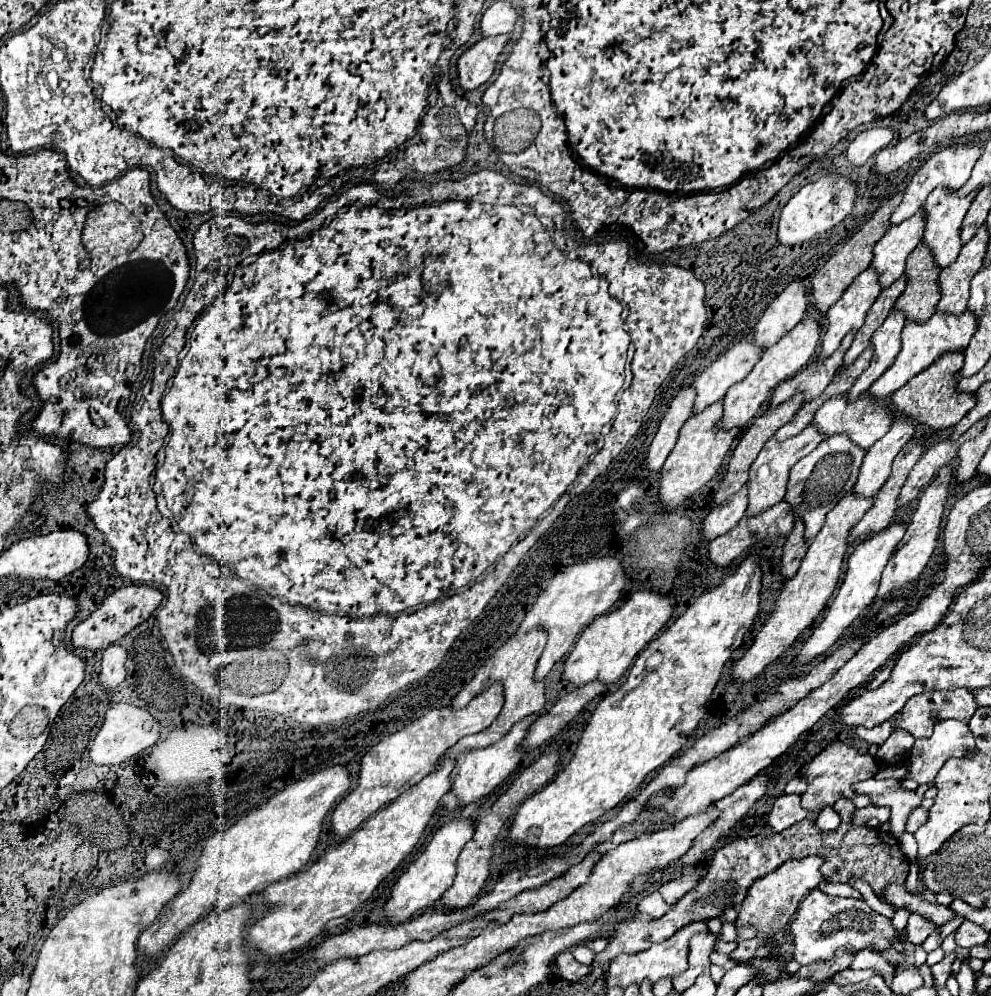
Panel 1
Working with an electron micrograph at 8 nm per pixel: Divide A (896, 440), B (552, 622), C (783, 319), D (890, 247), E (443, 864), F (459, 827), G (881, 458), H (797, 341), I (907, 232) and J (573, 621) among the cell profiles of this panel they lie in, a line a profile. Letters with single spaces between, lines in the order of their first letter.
A G
B J
C
D I
E F
H

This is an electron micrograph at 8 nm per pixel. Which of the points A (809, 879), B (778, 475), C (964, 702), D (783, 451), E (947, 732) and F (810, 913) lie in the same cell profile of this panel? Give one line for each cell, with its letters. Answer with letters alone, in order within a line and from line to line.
A
B D
C
E
F

